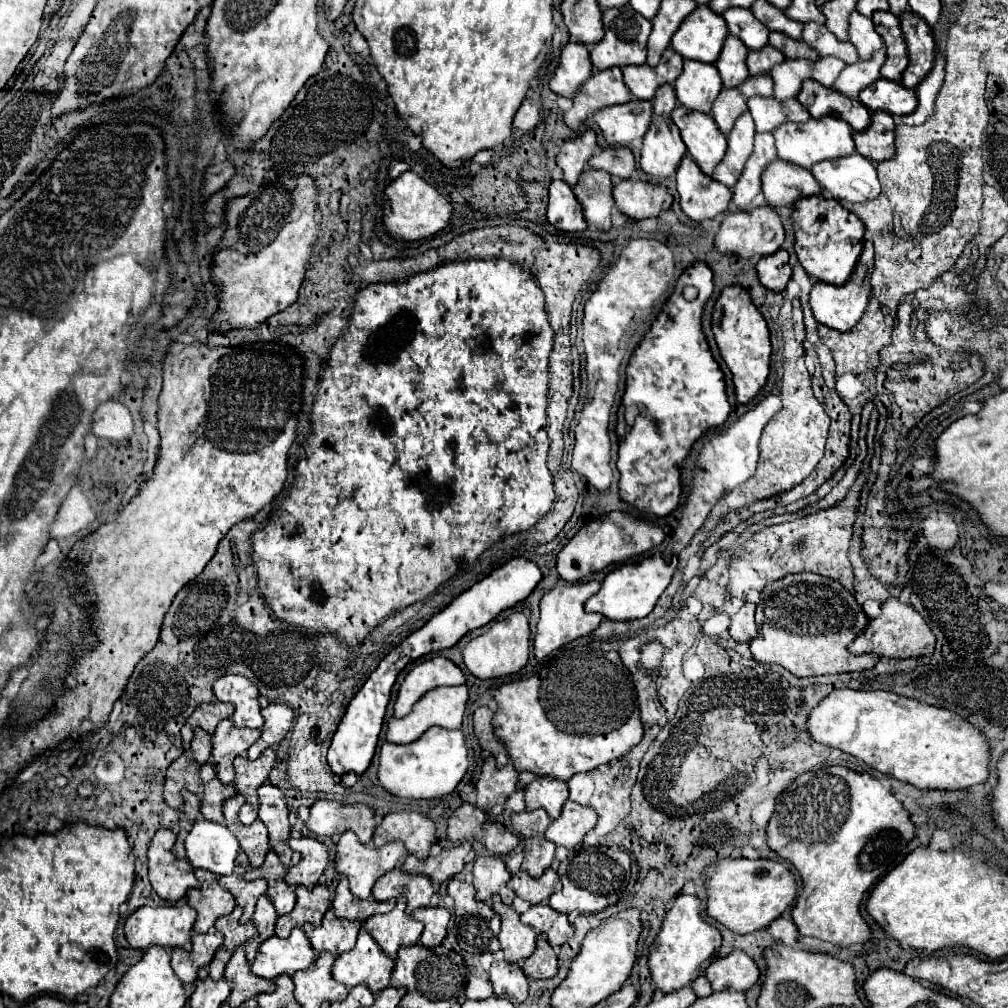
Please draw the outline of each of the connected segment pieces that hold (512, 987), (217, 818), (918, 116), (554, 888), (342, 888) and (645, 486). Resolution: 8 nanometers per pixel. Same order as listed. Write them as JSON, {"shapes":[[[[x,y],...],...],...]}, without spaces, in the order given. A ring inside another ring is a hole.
{"shapes":[[[[505,960],[495,962],[489,970],[489,978],[493,982],[495,996],[509,998],[513,1002],[523,1002],[527,998],[529,982],[517,964],[509,964]]],[[[203,764],[201,766],[201,782],[205,786],[203,798],[201,798],[201,814],[203,818],[217,822],[217,824],[225,824],[221,806],[227,798],[233,798],[237,794],[233,784],[221,784],[217,774],[215,774],[215,766],[213,764]]],[[[935,48],[935,64],[931,68],[931,72],[925,76],[925,80],[921,80],[921,84],[915,88],[917,92],[917,108],[915,112],[907,114],[907,116],[901,116],[903,124],[909,124],[909,126],[919,126],[923,124],[935,110],[935,96],[939,92],[939,86],[943,84],[943,66],[945,66],[945,56],[939,48]]],[[[547,868],[547,872],[543,872],[543,876],[539,878],[531,878],[527,872],[521,870],[507,882],[507,886],[515,890],[515,894],[527,900],[529,904],[541,904],[541,902],[547,902],[551,894],[561,890],[561,880],[557,872],[551,868]]],[[[341,876],[339,886],[335,890],[333,898],[333,912],[337,918],[347,918],[347,920],[359,920],[365,922],[367,918],[375,914],[387,914],[395,906],[395,900],[389,902],[375,902],[375,900],[359,900],[351,894],[349,882],[345,876]]],[[[693,262],[691,266],[687,266],[687,270],[679,276],[675,284],[675,292],[667,298],[659,316],[653,320],[649,332],[641,338],[639,346],[633,350],[633,356],[627,366],[627,390],[623,394],[623,402],[617,414],[617,428],[615,428],[619,438],[619,460],[617,460],[617,468],[621,472],[619,496],[621,500],[639,508],[641,512],[667,516],[677,508],[679,494],[681,494],[681,480],[679,480],[681,464],[689,454],[691,444],[709,428],[721,426],[731,410],[725,394],[723,372],[719,364],[713,360],[709,352],[709,344],[701,330],[703,306],[711,294],[713,294],[713,272],[709,270],[709,266],[705,262]],[[685,286],[697,288],[699,294],[695,300],[683,298]],[[629,406],[639,408],[639,414],[631,424],[625,418]]]]}

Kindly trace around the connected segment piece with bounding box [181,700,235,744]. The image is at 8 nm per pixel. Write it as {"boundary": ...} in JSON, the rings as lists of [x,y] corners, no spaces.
{"boundary":[[[209,702],[209,704],[201,704],[185,722],[185,726],[181,728],[181,736],[183,736],[183,744],[189,744],[193,738],[193,730],[199,726],[203,728],[207,734],[213,734],[217,724],[225,718],[229,718],[233,714],[235,706],[233,704],[223,704],[223,702]]]}

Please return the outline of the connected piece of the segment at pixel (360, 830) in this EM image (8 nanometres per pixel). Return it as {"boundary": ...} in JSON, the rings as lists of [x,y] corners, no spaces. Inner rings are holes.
{"boundary":[[[317,800],[311,806],[311,816],[305,824],[313,834],[329,836],[329,838],[351,830],[357,834],[361,844],[369,844],[377,826],[373,816],[375,816],[373,810],[363,804],[345,806],[341,802]]]}

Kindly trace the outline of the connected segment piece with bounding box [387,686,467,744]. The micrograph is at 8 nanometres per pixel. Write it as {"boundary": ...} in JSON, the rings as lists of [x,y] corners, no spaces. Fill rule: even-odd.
{"boundary":[[[467,686],[433,688],[431,692],[427,692],[427,696],[419,698],[415,702],[415,708],[405,718],[391,718],[387,722],[387,740],[393,744],[409,744],[409,742],[417,740],[431,726],[443,726],[449,730],[461,728],[465,704],[467,704]]]}

